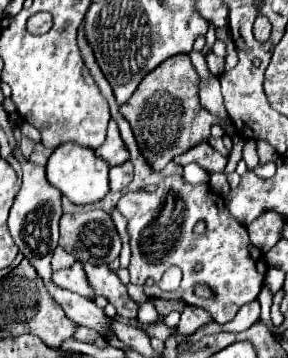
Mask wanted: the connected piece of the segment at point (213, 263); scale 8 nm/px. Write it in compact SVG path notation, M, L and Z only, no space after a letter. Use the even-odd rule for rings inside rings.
M172 176L162 180L156 192L146 192L146 190L126 192L118 200L116 210L128 222L126 228L128 228L130 250L132 250L132 258L128 266L130 282L142 286L146 296L162 298L162 300L182 300L186 304L200 306L208 310L214 322L218 324L230 322L244 304L258 298L266 276L266 260L256 248L252 258L246 228L226 210L222 198L218 208L218 196L210 190L208 184L192 186L182 176ZM198 220L206 220L206 232L202 236L196 236L192 232ZM196 264L202 264L202 270L196 270ZM170 266L180 266L184 278L178 290L164 292L158 288L158 282ZM148 276L152 276L156 284L146 284ZM196 282L208 284L216 292L216 298L214 300L198 298L192 292L192 286Z

